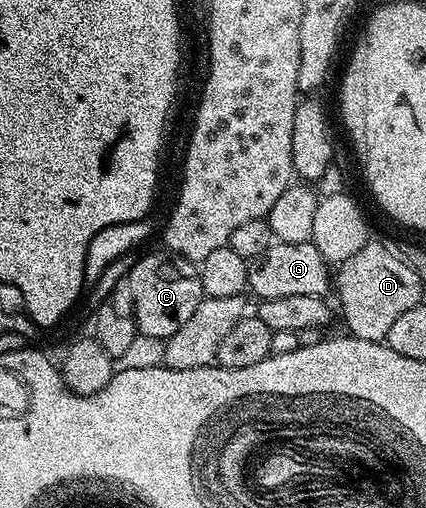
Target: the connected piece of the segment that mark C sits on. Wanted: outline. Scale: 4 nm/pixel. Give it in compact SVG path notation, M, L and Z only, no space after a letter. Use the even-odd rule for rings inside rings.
M159 251L140 257L128 273L128 293L132 296L130 313L140 333L166 339L194 315L198 303L205 298L197 262L187 261L182 255Z

